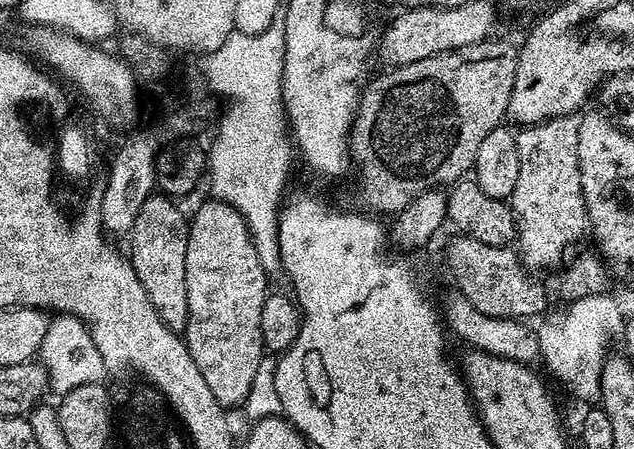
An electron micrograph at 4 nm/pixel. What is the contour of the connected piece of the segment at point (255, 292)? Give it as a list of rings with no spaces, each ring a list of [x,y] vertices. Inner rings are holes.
[[[207,199],[196,209],[196,214],[191,214],[188,223],[188,242],[186,243],[186,303],[188,304],[188,323],[182,334],[184,342],[188,344],[190,355],[194,359],[194,363],[198,363],[198,371],[202,371],[202,379],[206,379],[206,384],[210,386],[210,391],[214,395],[214,399],[218,399],[218,403],[225,407],[243,406],[248,400],[250,391],[254,387],[254,375],[258,375],[258,367],[262,363],[262,359],[266,355],[264,348],[264,340],[262,339],[262,303],[266,303],[270,292],[270,274],[262,267],[262,259],[258,259],[258,251],[256,244],[252,241],[252,233],[248,230],[248,224],[245,223],[244,217],[241,216],[237,209],[232,209],[224,201],[215,199]]]

